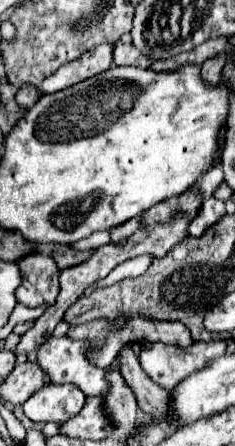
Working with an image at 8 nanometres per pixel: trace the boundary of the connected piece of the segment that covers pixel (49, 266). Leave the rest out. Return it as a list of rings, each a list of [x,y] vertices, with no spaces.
[[[32,252],[18,262],[22,284],[16,290],[16,300],[28,308],[52,304],[58,296],[58,268],[52,256]]]

